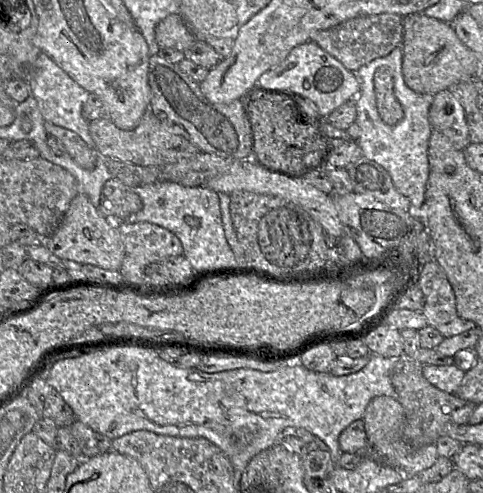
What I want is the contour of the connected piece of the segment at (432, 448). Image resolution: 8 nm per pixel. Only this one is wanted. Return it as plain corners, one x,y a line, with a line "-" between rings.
378,396
368,404
363,421
367,435
367,447
362,452
372,460
400,470
405,476
415,476
431,467
438,458
436,444
413,448
404,441
405,413
399,401
390,396

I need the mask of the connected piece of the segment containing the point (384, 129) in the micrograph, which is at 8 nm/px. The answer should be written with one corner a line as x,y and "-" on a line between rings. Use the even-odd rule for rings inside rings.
397,46
387,56
374,59
353,72
360,83
359,94
354,98
356,106
355,122
360,130
360,136
356,141
362,150
363,156
375,161
390,174
396,190
409,199
410,208
408,213
414,217
415,211
421,213
429,176
428,145
432,129
429,122
429,109
434,95
417,93
405,84
402,62
403,50
401,46
-
381,66
387,66
391,69
393,93
404,111
402,120
394,126
383,122
376,104
374,74

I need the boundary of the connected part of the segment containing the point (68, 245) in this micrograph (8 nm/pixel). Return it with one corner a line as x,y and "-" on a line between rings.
83,193
74,197
56,229
43,242
61,260
93,265
104,270
119,271
124,257
124,245
117,223
102,216

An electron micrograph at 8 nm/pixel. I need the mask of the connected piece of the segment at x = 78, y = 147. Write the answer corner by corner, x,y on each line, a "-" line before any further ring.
45,122
44,130
47,135
56,137
63,145
65,153
83,169
92,170
97,165
98,152
91,149
76,133

